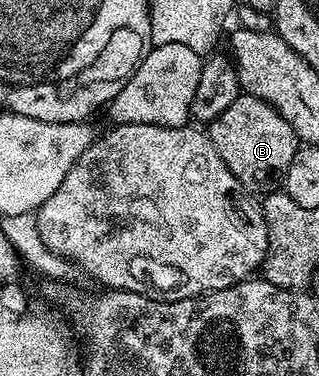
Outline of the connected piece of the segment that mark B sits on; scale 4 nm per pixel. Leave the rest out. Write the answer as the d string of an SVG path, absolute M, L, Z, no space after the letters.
M240 93L237 101L221 113L221 117L214 119L206 128L207 135L213 141L213 149L221 153L221 161L237 177L237 181L248 189L254 187L270 188L284 178L289 169L289 161L299 151L301 141L295 136L295 131L263 99L258 99L246 93Z

